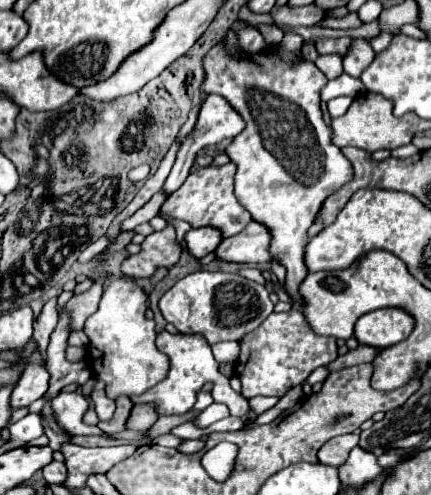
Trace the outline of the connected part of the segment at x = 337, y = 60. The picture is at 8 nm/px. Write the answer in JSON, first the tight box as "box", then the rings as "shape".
{"box":[315,53,343,79],"shape":[[[327,53],[327,55],[319,55],[315,59],[315,65],[329,77],[335,79],[339,77],[339,73],[343,73],[343,57],[339,53]]]}

